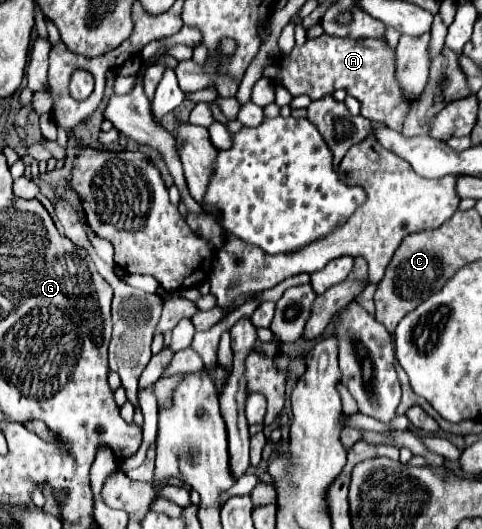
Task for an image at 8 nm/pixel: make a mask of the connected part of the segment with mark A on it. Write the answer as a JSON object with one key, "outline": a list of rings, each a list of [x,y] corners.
{"outline":[[[323,34],[308,39],[304,46],[294,46],[288,56],[280,56],[268,64],[262,76],[280,80],[282,86],[292,94],[306,94],[310,100],[320,100],[336,90],[346,90],[360,102],[360,114],[372,122],[384,122],[388,128],[402,132],[404,118],[414,100],[404,98],[404,90],[396,80],[396,54],[380,38],[341,38]]]}

